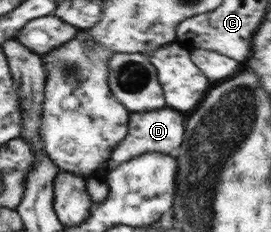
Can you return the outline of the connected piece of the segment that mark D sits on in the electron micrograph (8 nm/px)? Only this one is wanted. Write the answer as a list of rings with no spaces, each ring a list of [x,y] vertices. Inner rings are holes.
[[[164,107],[154,111],[133,112],[129,114],[128,132],[126,136],[117,143],[111,152],[110,158],[104,162],[109,171],[114,170],[119,164],[140,156],[145,152],[161,152],[170,154],[172,150],[178,150],[182,144],[185,133],[184,114],[176,112],[176,109]]]

